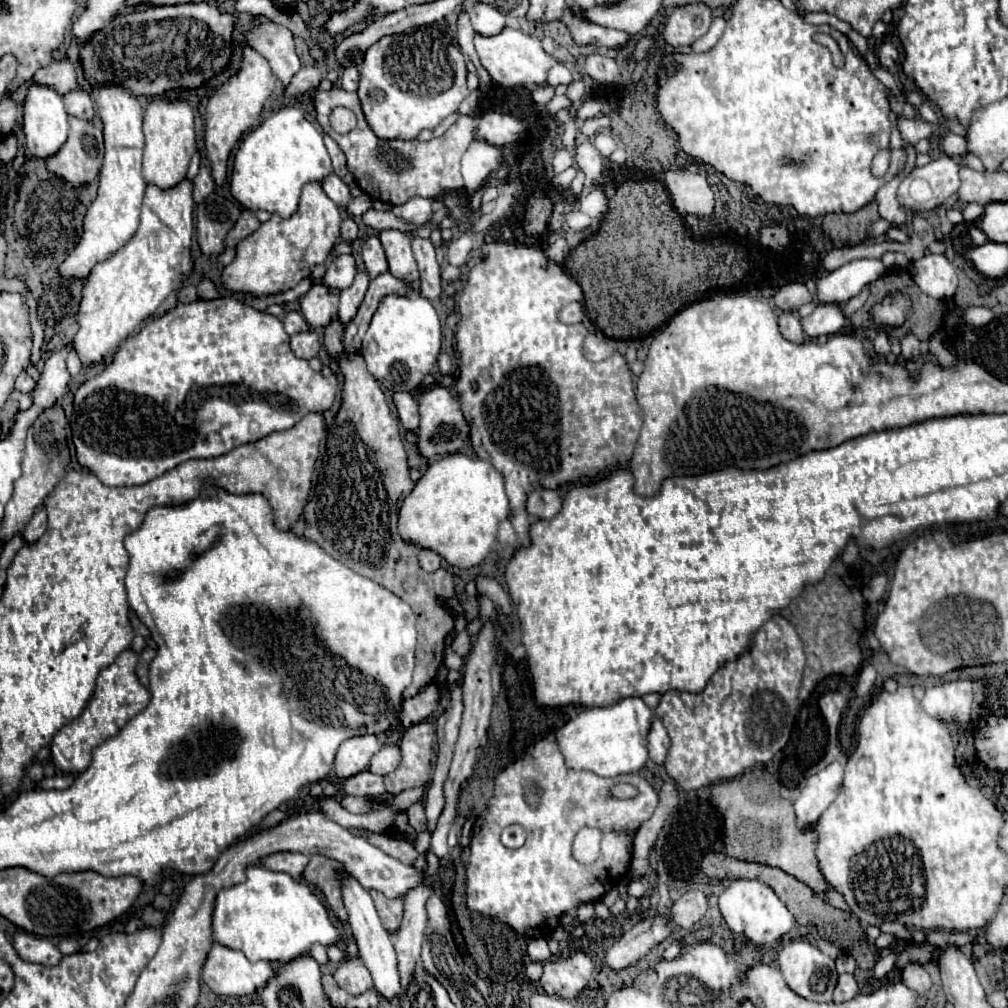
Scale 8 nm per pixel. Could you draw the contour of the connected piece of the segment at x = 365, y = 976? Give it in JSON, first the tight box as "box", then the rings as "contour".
{"box":[334,937,374,995],"contour":[[[354,937],[346,939],[346,957],[338,965],[338,969],[334,973],[334,979],[338,981],[338,985],[344,991],[348,991],[352,995],[360,995],[360,993],[374,987],[372,985],[372,975],[370,975],[370,971],[366,969],[366,965],[360,959],[358,945],[356,945]]]}

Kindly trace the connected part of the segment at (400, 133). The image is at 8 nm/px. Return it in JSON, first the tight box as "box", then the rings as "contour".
{"box":[358,25,470,139],"contour":[[[432,25],[382,37],[366,51],[360,65],[358,97],[364,117],[378,139],[416,139],[422,129],[436,129],[448,115],[458,111],[460,103],[468,95],[470,91],[466,87],[466,63],[460,49],[452,43],[450,33],[442,33]]]}

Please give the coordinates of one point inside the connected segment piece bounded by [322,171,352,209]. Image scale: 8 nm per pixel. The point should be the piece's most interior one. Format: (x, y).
(335, 188)

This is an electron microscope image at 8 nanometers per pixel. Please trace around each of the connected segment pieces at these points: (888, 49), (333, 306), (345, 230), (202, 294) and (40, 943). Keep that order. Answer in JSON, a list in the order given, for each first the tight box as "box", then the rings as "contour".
[{"box":[878,43,898,69],"contour":[[[884,43],[884,45],[880,47],[880,51],[878,51],[878,61],[880,61],[880,65],[886,67],[886,69],[890,69],[890,67],[896,63],[896,59],[898,59],[898,49],[896,49],[892,43]]]},{"box":[300,285,338,329],"contour":[[[312,285],[312,289],[300,299],[300,313],[312,329],[326,327],[338,313],[338,297],[330,293],[326,285]]]},{"box":[342,217,358,241],"contour":[[[344,217],[344,221],[342,221],[342,237],[346,241],[354,241],[356,235],[358,235],[358,225],[354,223],[352,217]]]},{"box":[196,277,220,299],"contour":[[[202,277],[200,283],[196,285],[196,289],[198,289],[198,297],[200,299],[216,299],[216,297],[220,297],[216,285],[208,277]]]},{"box":[12,933,62,965],"contour":[[[16,933],[12,941],[16,953],[22,961],[28,963],[40,963],[40,965],[58,965],[62,959],[62,953],[54,943],[48,939],[34,937],[30,933]]]}]

